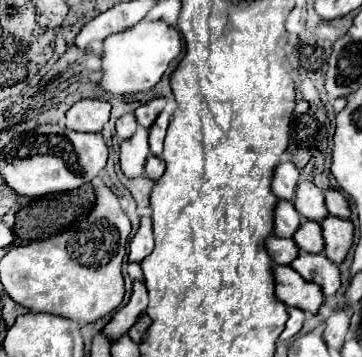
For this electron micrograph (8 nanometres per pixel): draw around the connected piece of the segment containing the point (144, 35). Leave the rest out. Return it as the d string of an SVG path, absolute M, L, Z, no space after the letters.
M143 20L133 28L113 34L105 40L105 52L103 52L105 76L101 80L101 88L105 88L111 94L135 94L151 90L179 54L181 54L181 36L173 26L161 20L157 22Z

